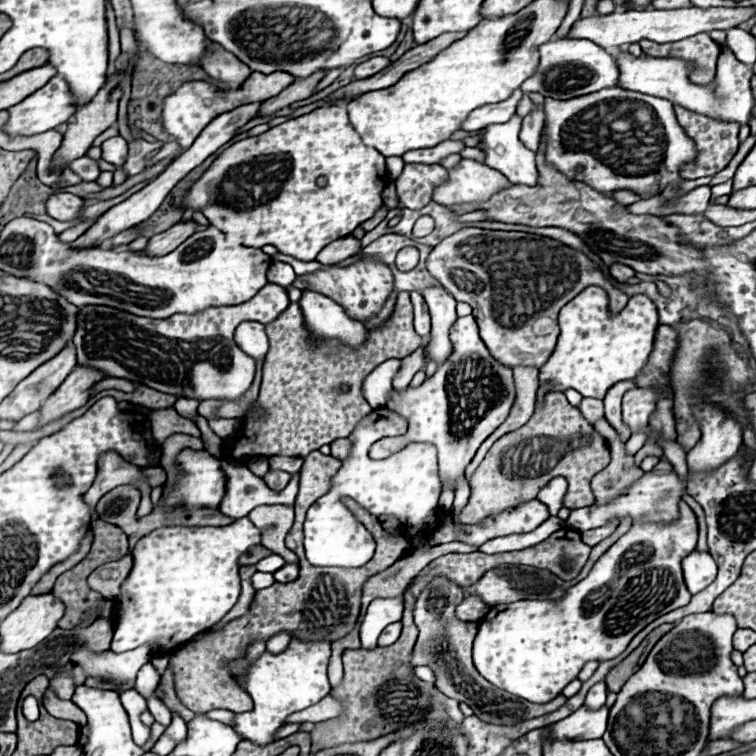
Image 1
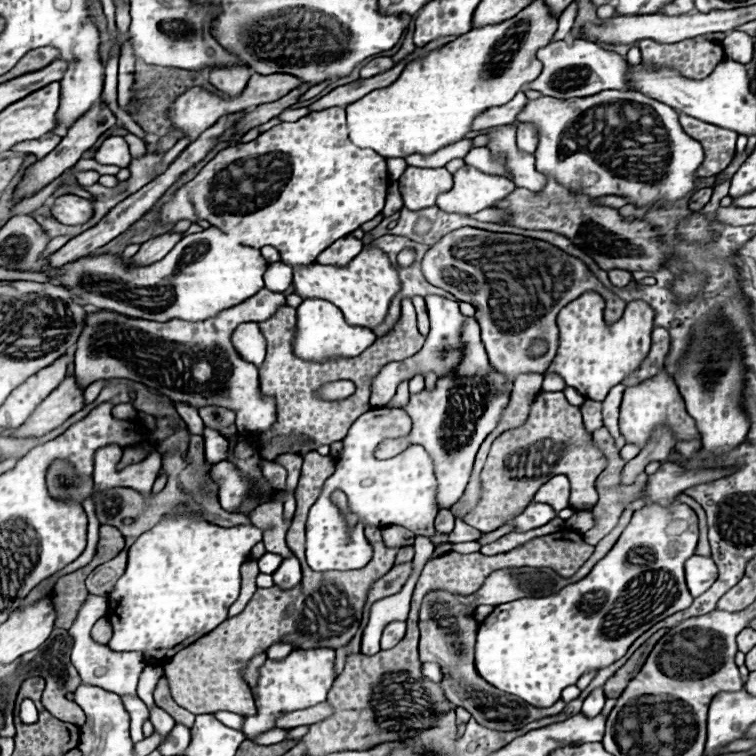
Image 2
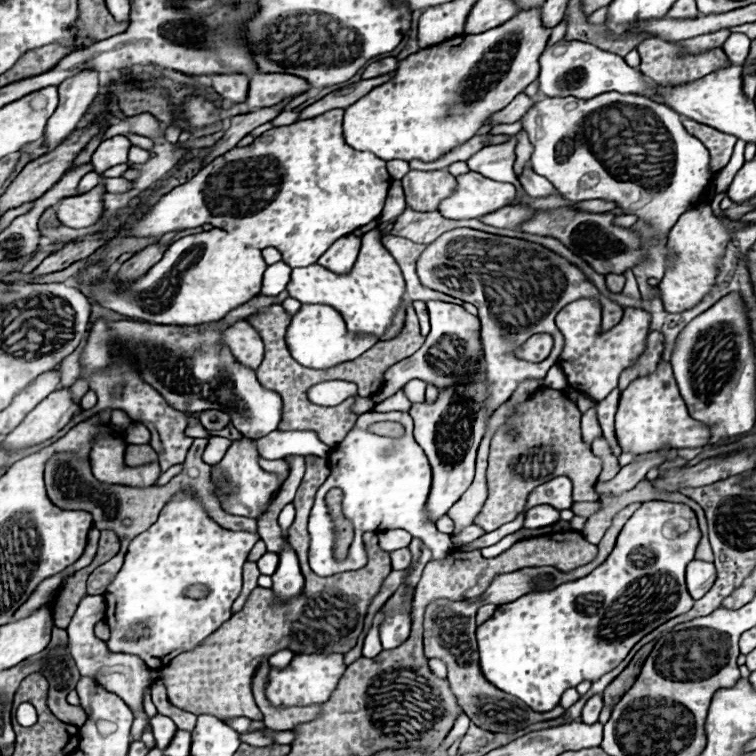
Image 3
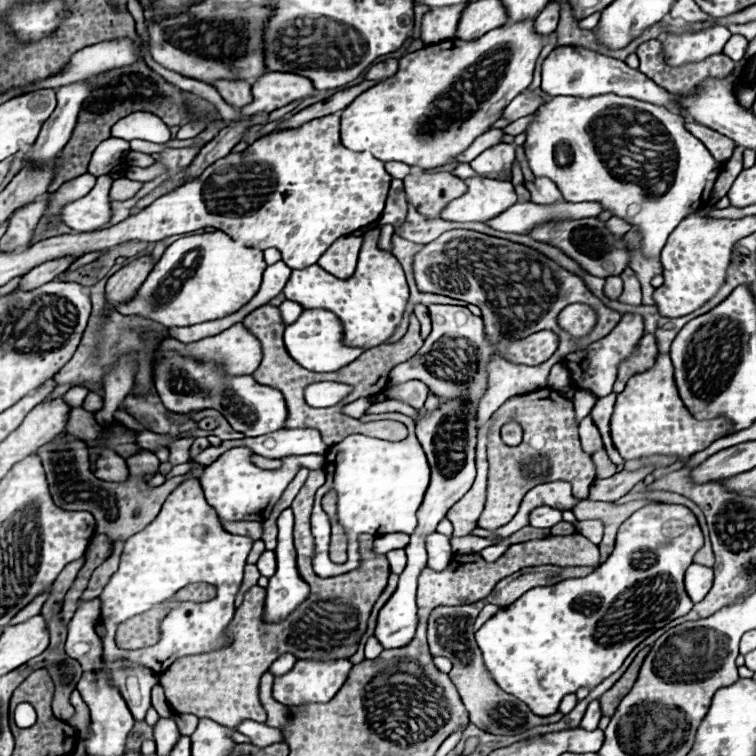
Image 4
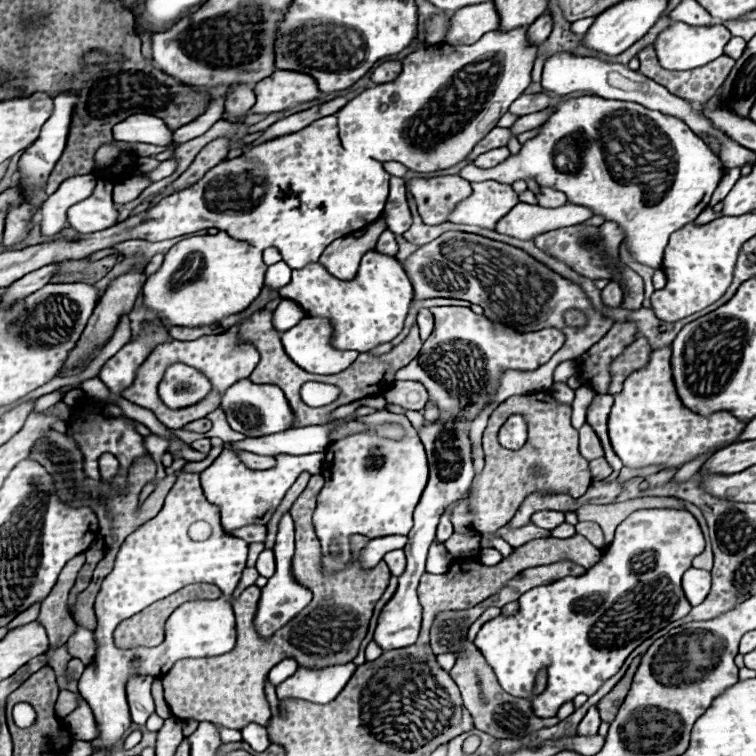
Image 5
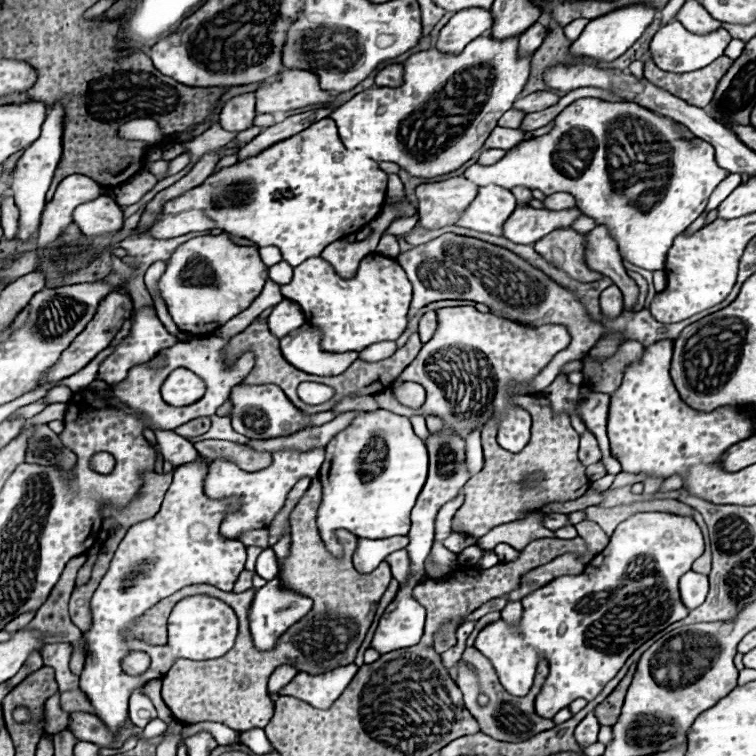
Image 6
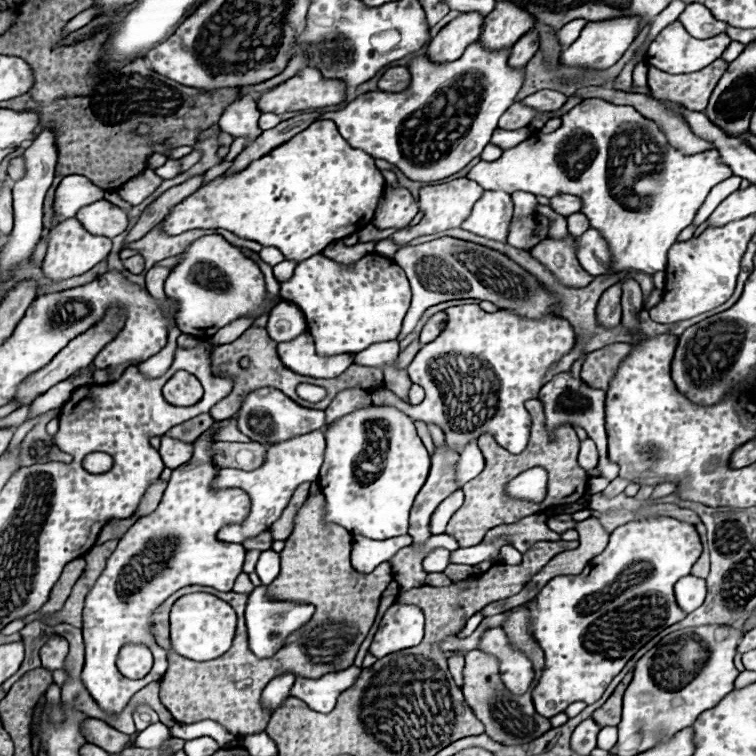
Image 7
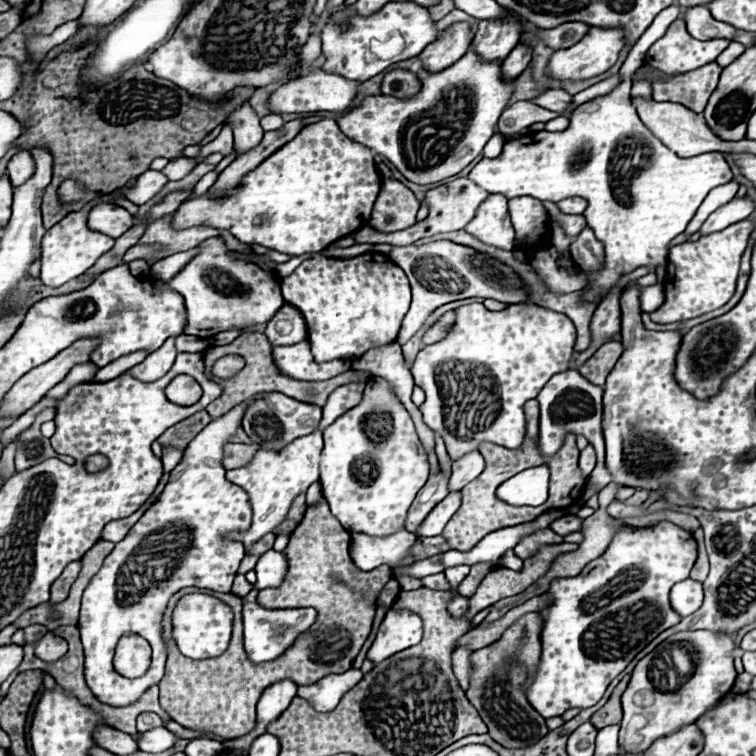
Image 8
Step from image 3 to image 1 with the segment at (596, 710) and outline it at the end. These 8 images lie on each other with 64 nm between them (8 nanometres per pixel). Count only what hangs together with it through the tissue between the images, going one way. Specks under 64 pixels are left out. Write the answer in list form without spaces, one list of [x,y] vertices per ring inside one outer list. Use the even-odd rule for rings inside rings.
[[[602,680],[590,688],[590,692],[586,696],[586,704],[590,708],[600,708],[600,704],[606,702],[606,694],[608,694],[608,688],[606,688],[606,682]]]

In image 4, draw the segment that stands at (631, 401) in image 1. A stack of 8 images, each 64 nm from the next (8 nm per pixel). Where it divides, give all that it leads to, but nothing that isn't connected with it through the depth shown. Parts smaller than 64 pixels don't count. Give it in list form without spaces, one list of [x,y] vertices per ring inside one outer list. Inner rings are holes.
[[[658,354],[654,368],[628,380],[624,392],[618,394],[616,412],[612,414],[612,440],[624,460],[652,454],[676,454],[678,460],[684,460],[686,456],[710,446],[714,440],[728,436],[730,430],[732,422],[724,418],[708,422],[692,418],[692,414],[686,410],[684,402],[678,396],[670,356],[664,354]]]

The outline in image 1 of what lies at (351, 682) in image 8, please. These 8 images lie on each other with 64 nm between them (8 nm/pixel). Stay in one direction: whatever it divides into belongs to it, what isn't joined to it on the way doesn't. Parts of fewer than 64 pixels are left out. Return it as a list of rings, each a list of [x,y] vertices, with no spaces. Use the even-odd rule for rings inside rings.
[[[292,638],[288,648],[280,654],[264,652],[258,660],[254,660],[244,676],[236,676],[236,684],[244,688],[254,700],[254,708],[250,712],[234,714],[232,728],[256,746],[266,746],[274,742],[274,734],[286,724],[286,718],[298,710],[304,710],[316,702],[320,702],[330,692],[330,682],[326,676],[330,658],[328,640],[300,640]]]

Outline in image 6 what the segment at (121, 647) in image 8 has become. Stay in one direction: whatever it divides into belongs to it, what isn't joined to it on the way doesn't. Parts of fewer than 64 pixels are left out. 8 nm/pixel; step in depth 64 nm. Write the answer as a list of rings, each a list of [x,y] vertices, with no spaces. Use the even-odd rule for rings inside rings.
[[[132,652],[122,660],[124,672],[128,672],[132,676],[144,672],[148,668],[148,664],[150,664],[150,660],[148,660],[148,654],[144,654],[144,652]]]

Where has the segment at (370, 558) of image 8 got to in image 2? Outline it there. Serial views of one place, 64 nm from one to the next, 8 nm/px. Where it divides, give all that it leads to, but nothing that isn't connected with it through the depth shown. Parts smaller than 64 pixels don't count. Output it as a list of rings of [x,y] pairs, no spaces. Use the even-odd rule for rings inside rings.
[[[384,526],[382,528],[382,538],[390,546],[412,546],[414,544],[414,534],[402,526]]]

